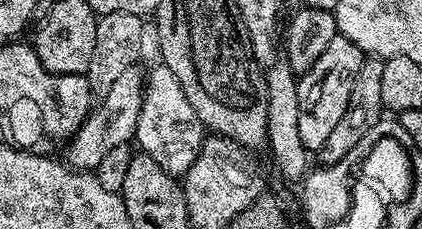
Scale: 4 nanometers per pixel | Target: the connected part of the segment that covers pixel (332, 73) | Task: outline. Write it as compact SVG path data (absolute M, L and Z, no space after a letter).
M339 36L328 43L316 64L300 75L300 140L304 140L308 152L321 152L336 123L344 117L344 108L348 108L348 96L352 96L352 84L356 81L356 72L360 72L363 57L362 50L356 48L352 40Z

